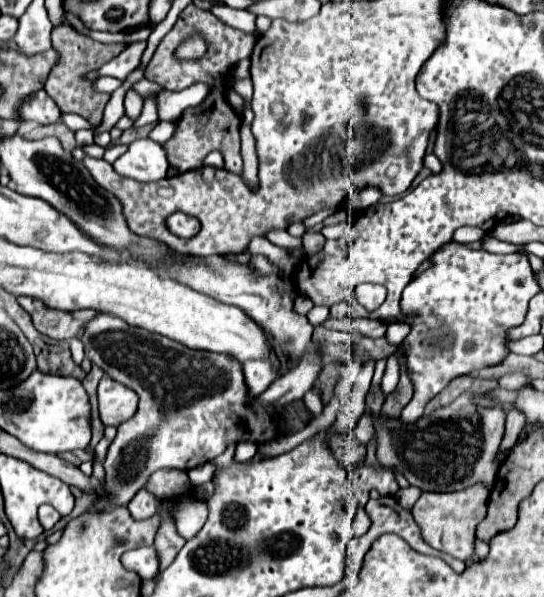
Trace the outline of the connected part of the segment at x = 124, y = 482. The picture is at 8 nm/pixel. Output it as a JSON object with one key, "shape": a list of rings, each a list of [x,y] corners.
{"shape":[[[96,314],[92,320],[84,324],[82,342],[86,356],[98,364],[108,376],[132,388],[140,396],[140,404],[136,414],[118,426],[118,434],[112,440],[106,460],[104,460],[104,490],[106,496],[96,496],[90,512],[106,512],[116,506],[124,506],[140,486],[146,486],[152,472],[160,468],[178,468],[190,470],[198,464],[210,462],[218,454],[226,450],[232,442],[254,442],[264,444],[272,442],[280,434],[282,410],[286,406],[264,406],[260,412],[254,408],[256,398],[250,396],[248,386],[244,382],[242,364],[228,354],[216,354],[208,350],[192,350],[184,344],[176,344],[174,340],[166,340],[160,334],[128,326],[124,320],[110,314]]]}

